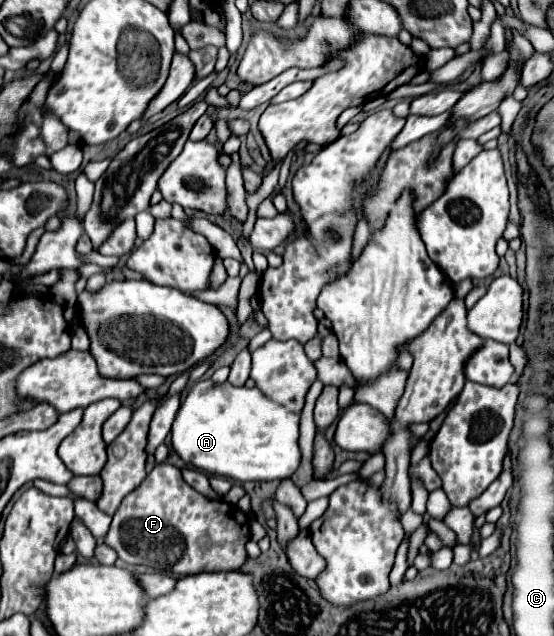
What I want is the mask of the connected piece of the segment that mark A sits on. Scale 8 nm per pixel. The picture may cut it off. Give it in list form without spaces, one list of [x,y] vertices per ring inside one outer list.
[[[210,379],[192,385],[172,423],[172,449],[184,463],[234,481],[292,477],[300,465],[300,417],[264,397],[256,387],[232,387]]]

